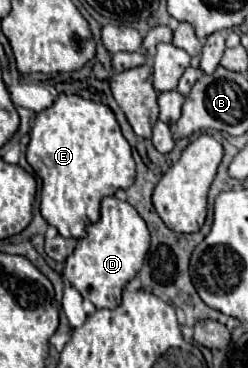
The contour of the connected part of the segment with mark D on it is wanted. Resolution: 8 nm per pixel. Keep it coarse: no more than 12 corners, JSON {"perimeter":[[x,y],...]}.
{"perimeter":[[109,196],[63,276],[95,308],[117,308],[149,230]]}

